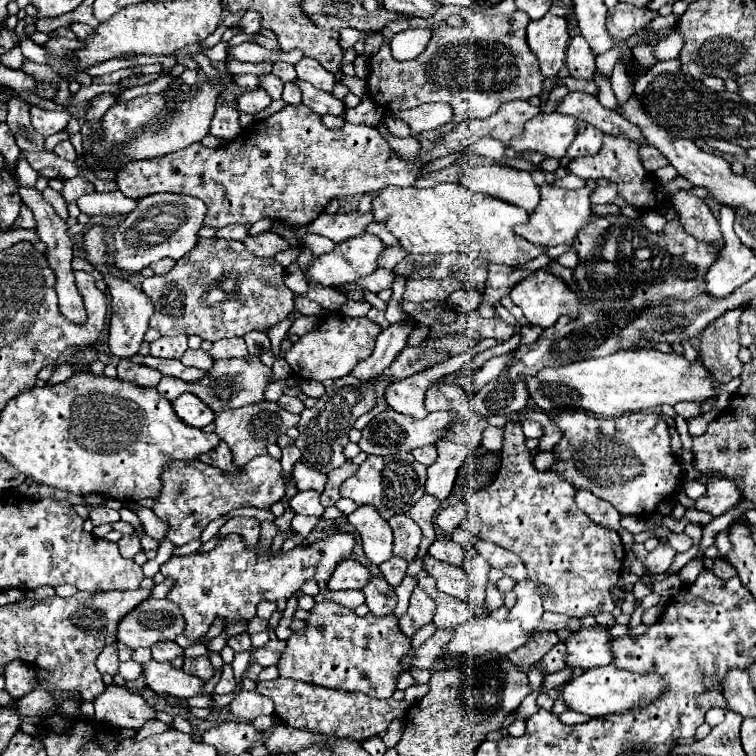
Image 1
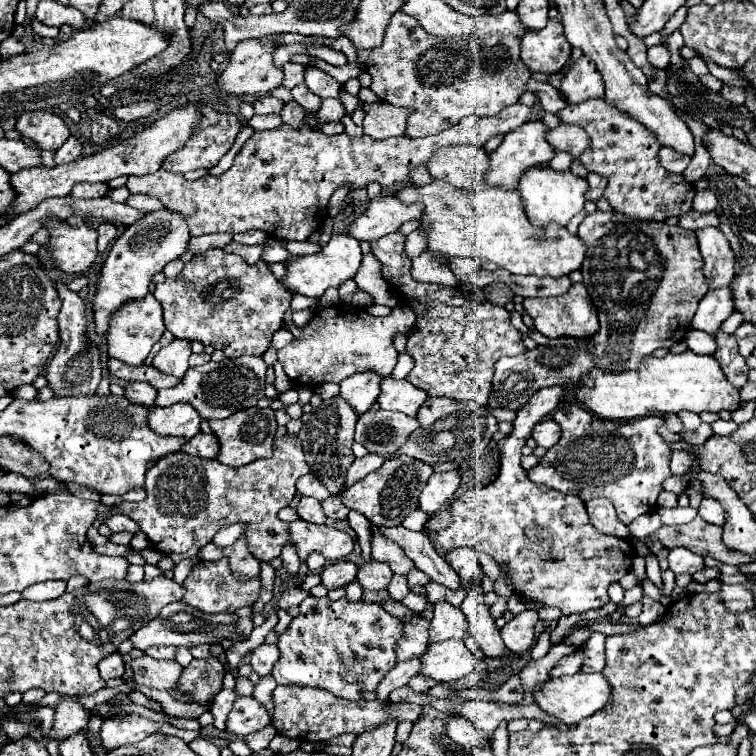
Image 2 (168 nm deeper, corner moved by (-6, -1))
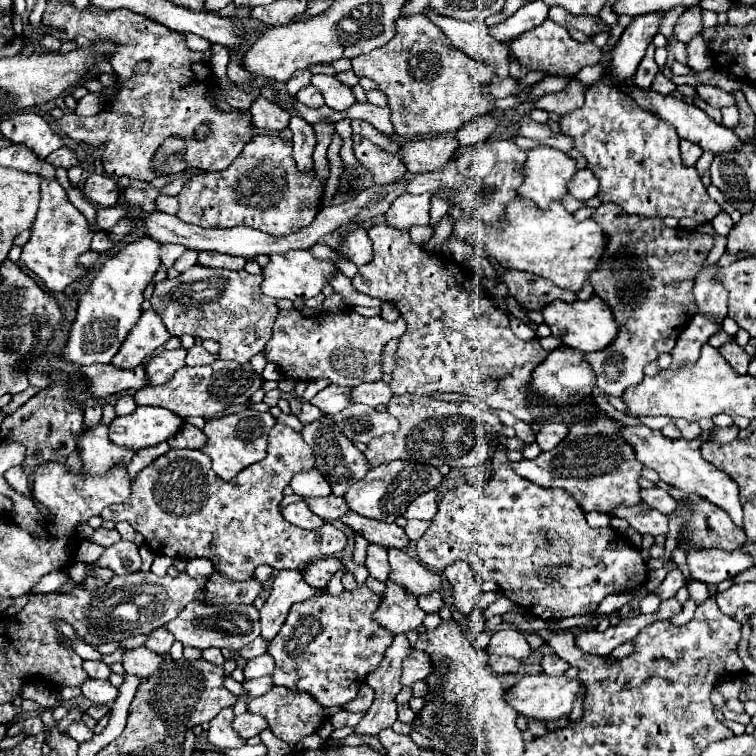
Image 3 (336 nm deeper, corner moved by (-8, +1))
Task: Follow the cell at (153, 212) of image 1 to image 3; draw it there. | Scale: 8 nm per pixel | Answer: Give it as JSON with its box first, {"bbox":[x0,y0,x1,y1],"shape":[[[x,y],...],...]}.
{"bbox":[60,238,162,366],"shape":[[[140,238],[104,262],[90,288],[78,300],[76,320],[68,334],[68,342],[60,352],[60,358],[64,362],[74,366],[90,366],[108,364],[114,358],[142,314],[142,294],[146,290],[146,284],[156,274],[156,268],[160,266],[160,246],[162,244],[152,238]]]}

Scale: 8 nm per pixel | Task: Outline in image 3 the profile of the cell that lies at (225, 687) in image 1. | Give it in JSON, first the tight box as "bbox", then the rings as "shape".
{"bbox":[208,708,244,750],"shape":[[[224,708],[214,720],[210,720],[210,728],[208,728],[208,742],[220,750],[226,748],[240,748],[244,746],[244,738],[240,738],[234,730],[232,730],[232,720],[234,720],[234,712],[232,708]]]}

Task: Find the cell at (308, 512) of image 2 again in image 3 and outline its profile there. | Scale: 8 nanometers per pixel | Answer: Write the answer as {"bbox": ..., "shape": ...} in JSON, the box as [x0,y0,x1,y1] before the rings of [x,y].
{"bbox":[282,502,324,530],"shape":[[[294,502],[294,504],[284,506],[282,516],[284,516],[286,522],[290,522],[294,526],[300,526],[304,530],[316,530],[316,528],[324,526],[324,520],[320,516],[312,514],[304,502]]]}

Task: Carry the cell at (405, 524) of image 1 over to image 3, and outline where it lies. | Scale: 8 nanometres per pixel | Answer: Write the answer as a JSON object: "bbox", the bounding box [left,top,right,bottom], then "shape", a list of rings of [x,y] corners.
{"bbox":[418,592,444,614],"shape":[[[434,592],[434,594],[428,594],[428,596],[422,596],[422,598],[418,600],[418,604],[420,604],[420,608],[422,608],[424,612],[428,612],[428,614],[432,614],[432,612],[440,612],[440,608],[444,606],[440,592]]]}

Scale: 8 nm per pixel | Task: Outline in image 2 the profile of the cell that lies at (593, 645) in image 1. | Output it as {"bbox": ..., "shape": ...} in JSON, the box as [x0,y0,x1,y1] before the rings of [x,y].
{"bbox":[550,646,584,678],"shape":[[[580,646],[576,652],[564,656],[564,658],[554,666],[554,670],[552,670],[550,674],[552,674],[552,678],[560,678],[560,676],[566,676],[566,674],[578,674],[582,662],[584,662],[584,646]]]}

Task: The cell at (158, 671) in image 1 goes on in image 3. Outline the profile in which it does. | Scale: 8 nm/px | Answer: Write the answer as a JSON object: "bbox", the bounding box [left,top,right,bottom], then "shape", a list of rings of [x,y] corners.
{"bbox":[122,646,162,678],"shape":[[[146,646],[124,650],[124,658],[122,658],[122,666],[124,666],[126,674],[134,674],[140,678],[148,678],[154,670],[158,670],[160,662],[162,662],[162,658],[154,652],[150,652]]]}

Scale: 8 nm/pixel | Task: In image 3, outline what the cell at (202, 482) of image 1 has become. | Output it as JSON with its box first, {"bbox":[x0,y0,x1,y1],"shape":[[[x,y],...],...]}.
{"bbox":[100,424,346,582],"shape":[[[274,424],[268,432],[268,456],[256,466],[242,470],[232,482],[222,482],[210,468],[210,458],[200,450],[170,450],[168,454],[156,458],[144,470],[140,470],[132,482],[132,494],[128,502],[112,504],[100,512],[102,520],[128,522],[136,532],[140,532],[154,554],[164,554],[174,560],[208,558],[214,568],[234,582],[248,580],[260,564],[268,564],[274,570],[304,570],[308,562],[320,560],[324,556],[336,556],[346,546],[346,536],[332,524],[322,526],[321,530],[304,530],[286,522],[280,514],[283,490],[290,484],[292,476],[300,470],[314,466],[314,454],[310,446],[302,440],[300,432],[284,424]]]}

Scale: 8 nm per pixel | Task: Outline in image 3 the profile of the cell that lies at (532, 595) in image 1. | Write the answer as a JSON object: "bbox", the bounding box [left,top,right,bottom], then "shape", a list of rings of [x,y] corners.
{"bbox":[486,630,530,660],"shape":[[[498,630],[490,638],[486,652],[496,654],[496,656],[510,656],[516,660],[526,660],[530,656],[530,646],[528,646],[524,634],[520,634],[516,630]]]}

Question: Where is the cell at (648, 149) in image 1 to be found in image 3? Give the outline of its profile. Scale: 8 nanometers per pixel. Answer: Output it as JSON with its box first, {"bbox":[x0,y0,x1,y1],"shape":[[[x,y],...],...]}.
{"bbox":[680,140,702,166],"shape":[[[680,140],[680,150],[682,150],[682,160],[686,166],[694,166],[696,160],[702,156],[700,146],[696,146],[694,142],[688,142],[688,140]]]}

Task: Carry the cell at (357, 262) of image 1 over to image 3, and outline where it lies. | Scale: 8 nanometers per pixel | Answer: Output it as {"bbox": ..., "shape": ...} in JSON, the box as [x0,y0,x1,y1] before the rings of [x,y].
{"bbox":[262,250,336,300],"shape":[[[292,250],[288,254],[272,254],[270,262],[262,270],[262,292],[270,298],[288,298],[288,300],[306,300],[322,292],[322,288],[328,284],[328,278],[336,272],[336,266],[332,262],[316,260],[310,250]]]}

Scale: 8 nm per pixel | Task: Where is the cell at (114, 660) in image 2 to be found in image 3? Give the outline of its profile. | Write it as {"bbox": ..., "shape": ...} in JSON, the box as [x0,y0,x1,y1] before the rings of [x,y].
{"bbox":[84,660,112,680],"shape":[[[84,660],[84,670],[90,678],[100,678],[100,680],[108,680],[108,676],[112,674],[110,666],[100,660]]]}

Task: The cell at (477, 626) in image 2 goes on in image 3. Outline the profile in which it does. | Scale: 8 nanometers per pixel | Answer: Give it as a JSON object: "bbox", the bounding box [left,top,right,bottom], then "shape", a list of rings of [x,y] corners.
{"bbox":[490,656,520,676],"shape":[[[490,656],[490,668],[498,674],[498,676],[504,676],[504,674],[514,674],[520,670],[520,662],[514,660],[514,658],[506,658],[506,656]]]}

